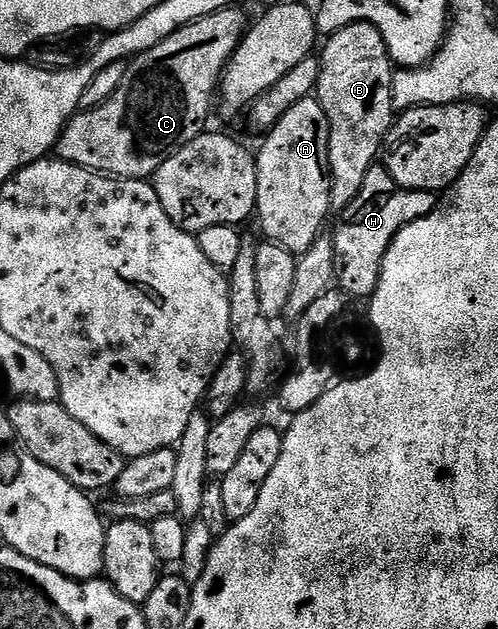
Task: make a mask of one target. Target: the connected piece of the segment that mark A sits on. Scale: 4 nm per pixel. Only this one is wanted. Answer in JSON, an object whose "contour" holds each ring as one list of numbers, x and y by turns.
{"contour":[[312,96,293,104,273,129,266,131,263,147,257,150,255,167,257,168,257,222,263,229,263,238,275,242,290,254,301,255,309,252,313,244,324,233,323,225,327,214,332,213,329,192,331,191,331,173,329,172,329,120,321,108,318,97]]}

